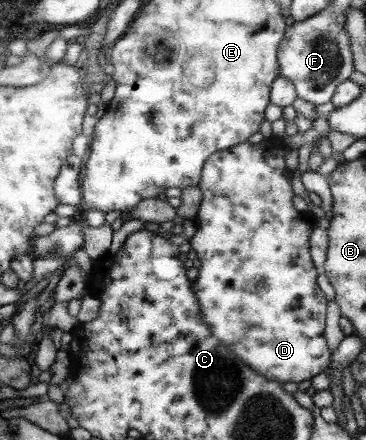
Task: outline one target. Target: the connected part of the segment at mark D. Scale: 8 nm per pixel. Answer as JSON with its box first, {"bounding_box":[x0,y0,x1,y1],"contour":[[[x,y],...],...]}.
{"bounding_box":[189,137,331,383],"contour":[[[280,137],[264,138],[260,143],[249,144],[247,141],[238,145],[233,145],[228,149],[220,150],[212,153],[204,161],[201,171],[201,178],[198,182],[198,189],[202,194],[202,199],[197,209],[194,220],[197,221],[196,232],[189,239],[191,246],[191,256],[196,257],[200,261],[198,275],[195,280],[191,281],[190,289],[198,301],[198,313],[202,316],[204,325],[210,331],[212,337],[216,337],[218,341],[222,341],[224,349],[231,351],[232,355],[240,357],[240,361],[244,361],[250,369],[254,369],[258,375],[269,379],[276,380],[279,383],[286,381],[310,380],[314,375],[322,371],[326,371],[329,367],[331,359],[331,351],[326,348],[323,331],[325,327],[326,301],[322,291],[316,284],[316,271],[308,254],[308,238],[312,230],[313,217],[302,212],[294,210],[291,198],[295,195],[294,188],[288,183],[287,178],[290,173],[284,165],[283,154],[289,150],[288,146]]]}

